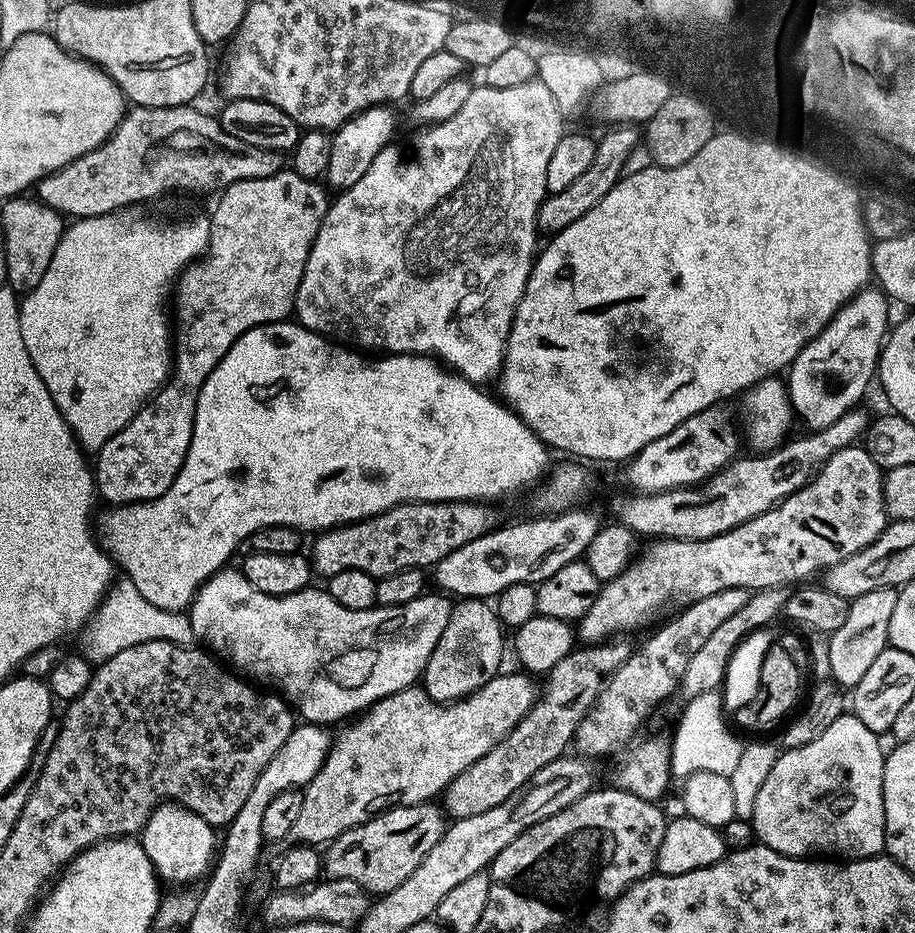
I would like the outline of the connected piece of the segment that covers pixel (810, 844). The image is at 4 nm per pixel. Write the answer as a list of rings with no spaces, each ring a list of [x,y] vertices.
[[[851,714],[834,718],[834,723],[826,726],[826,730],[822,730],[822,734],[814,738],[814,742],[806,742],[806,746],[781,751],[780,757],[774,762],[774,770],[770,770],[762,790],[758,790],[758,802],[754,802],[751,821],[752,828],[756,831],[756,840],[768,848],[778,850],[784,856],[861,860],[867,856],[881,855],[884,852],[884,757],[878,746],[877,733],[866,730],[866,726],[862,726],[862,722],[858,722],[858,718]]]

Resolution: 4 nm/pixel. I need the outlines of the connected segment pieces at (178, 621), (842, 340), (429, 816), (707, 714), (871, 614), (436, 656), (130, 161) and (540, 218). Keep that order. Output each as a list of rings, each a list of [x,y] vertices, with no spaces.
[[[120,578],[108,589],[99,608],[92,614],[91,620],[82,629],[80,644],[83,657],[93,665],[102,664],[105,660],[114,658],[122,650],[130,646],[138,646],[151,640],[169,640],[175,644],[191,645],[196,640],[191,629],[191,618],[184,612],[158,610],[151,602],[146,602],[142,594],[138,594],[138,586],[127,578]]]
[[[869,286],[863,288],[850,302],[846,302],[834,314],[834,318],[821,330],[810,343],[805,344],[803,350],[796,356],[796,361],[787,369],[786,383],[788,397],[792,399],[793,413],[805,424],[808,432],[817,432],[826,426],[834,426],[842,414],[857,407],[868,388],[868,383],[873,383],[878,372],[880,350],[890,331],[888,324],[888,307],[890,301],[879,287]]]
[[[436,802],[396,805],[364,824],[354,826],[327,845],[322,856],[322,872],[334,880],[358,882],[369,894],[383,894],[402,886],[414,870],[434,850],[434,842],[444,836],[446,816]]]
[[[719,691],[703,692],[687,701],[684,713],[676,724],[676,733],[671,733],[672,775],[676,778],[687,778],[690,774],[709,772],[728,777],[738,763],[744,744],[728,729],[724,721],[726,711]]]
[[[879,588],[870,590],[870,594],[862,594],[848,605],[846,622],[838,626],[838,630],[827,637],[828,668],[831,679],[845,690],[851,690],[866,675],[866,670],[874,663],[874,658],[889,647],[888,627],[890,614],[894,614],[894,605],[898,603],[898,591],[895,588]]]
[[[457,599],[452,605],[450,622],[446,622],[446,630],[442,630],[442,638],[438,638],[438,646],[434,646],[434,654],[430,654],[430,662],[424,667],[422,686],[430,698],[434,698],[437,704],[446,704],[463,700],[474,690],[486,686],[486,682],[497,676],[506,651],[504,635],[506,629],[487,599]]]
[[[132,106],[125,111],[120,124],[113,130],[111,138],[105,144],[90,150],[90,154],[70,162],[62,170],[42,178],[39,184],[35,185],[34,196],[65,218],[101,216],[107,212],[119,212],[140,206],[143,200],[156,200],[171,188],[177,188],[180,192],[216,194],[234,182],[250,178],[270,178],[270,174],[281,172],[285,164],[285,157],[279,152],[238,142],[234,134],[226,134],[226,130],[222,130],[220,121],[215,115],[207,116],[206,113],[199,112],[196,106],[183,108]]]
[[[630,124],[612,126],[605,132],[608,133],[604,137],[599,137],[594,162],[590,162],[588,169],[572,185],[566,186],[566,190],[545,195],[536,215],[536,226],[541,233],[555,234],[566,230],[566,226],[578,222],[582,214],[594,210],[594,206],[598,206],[598,202],[602,202],[602,198],[606,198],[606,194],[610,194],[612,187],[620,181],[627,158],[642,144],[642,132]]]

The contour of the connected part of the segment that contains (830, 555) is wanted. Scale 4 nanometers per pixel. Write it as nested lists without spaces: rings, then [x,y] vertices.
[[[853,446],[830,454],[826,466],[817,472],[814,479],[802,490],[790,494],[782,503],[770,510],[734,526],[734,530],[724,532],[714,538],[705,540],[661,540],[653,539],[648,549],[641,551],[632,563],[618,574],[618,578],[607,581],[594,598],[594,606],[586,610],[584,617],[578,621],[578,636],[584,644],[602,644],[605,640],[619,637],[621,634],[632,634],[635,628],[644,628],[668,603],[673,600],[676,606],[687,606],[694,600],[710,598],[718,590],[727,588],[788,588],[800,586],[811,576],[819,577],[825,568],[838,566],[842,558],[850,558],[862,550],[889,523],[884,501],[884,472],[870,458],[863,446]]]

